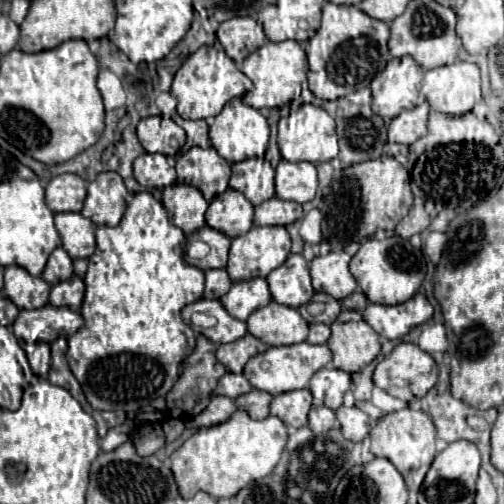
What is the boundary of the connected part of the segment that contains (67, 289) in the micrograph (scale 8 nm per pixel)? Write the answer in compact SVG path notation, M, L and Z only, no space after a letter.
M73 275L51 287L49 303L55 307L69 307L73 311L79 311L83 303L83 295L85 295L85 283L81 277Z

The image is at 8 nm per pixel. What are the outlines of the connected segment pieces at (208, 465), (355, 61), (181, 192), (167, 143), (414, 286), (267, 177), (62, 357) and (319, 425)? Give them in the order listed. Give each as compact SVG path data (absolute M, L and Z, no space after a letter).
M235 411L231 419L221 425L199 429L171 455L171 471L183 499L191 499L197 491L205 491L211 497L233 497L249 481L267 477L287 443L287 427L279 417L269 415L267 419L255 421L245 411Z
M323 3L323 19L315 37L307 41L309 89L319 99L339 99L357 89L369 87L373 77L385 69L391 53L387 49L389 25L365 15L353 5Z
M175 183L171 187L165 187L161 201L171 217L171 223L177 225L185 235L205 225L207 201L191 185Z
M147 117L137 125L137 137L147 153L175 157L185 145L185 131L171 119Z
M387 237L387 239L369 239L365 241L357 255L349 263L351 275L355 277L359 289L365 293L365 297L371 303L381 303L381 305L399 305L405 303L409 297L413 297L423 279L425 279L425 257L419 249L415 249L407 239L403 237Z
M247 159L233 165L229 185L241 191L253 205L259 205L275 195L275 169L265 159Z
M57 339L51 343L51 369L49 369L49 377L47 377L53 385L59 385L63 389L67 389L79 403L81 407L91 413L91 415L97 415L97 411L91 409L91 405L87 403L83 391L81 391L81 385L77 383L77 379L73 377L71 369L69 369L69 363L67 363L67 339Z
M313 405L311 411L309 411L309 429L313 433L325 433L329 431L331 427L335 427L337 423L337 417L335 417L335 411L331 411L329 407L325 405Z

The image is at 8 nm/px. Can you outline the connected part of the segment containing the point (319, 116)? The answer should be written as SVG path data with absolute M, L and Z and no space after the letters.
M301 105L297 113L291 113L289 117L279 121L279 151L285 161L291 163L325 163L337 157L337 133L335 133L335 121L329 117L329 113L315 105Z

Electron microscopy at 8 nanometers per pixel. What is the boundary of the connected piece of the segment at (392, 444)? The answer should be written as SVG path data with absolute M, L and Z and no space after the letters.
M409 407L387 413L373 425L369 433L369 443L371 443L371 453L375 457L389 459L395 465L395 469L403 475L407 489L411 493L417 493L437 453L435 451L435 425L431 417L421 409L409 409Z

